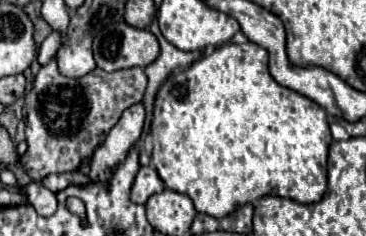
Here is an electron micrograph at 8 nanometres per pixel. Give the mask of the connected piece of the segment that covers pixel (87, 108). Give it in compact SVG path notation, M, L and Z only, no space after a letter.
M53 57L47 65L43 65L33 81L33 89L25 95L23 115L25 115L25 135L27 135L27 153L21 155L23 169L29 173L29 177L35 183L41 183L47 175L53 173L69 173L77 171L83 161L91 159L95 149L105 141L109 129L119 121L121 113L129 109L129 105L135 105L137 101L143 101L143 93L147 87L147 75L141 67L121 69L113 73L105 73L103 69L95 69L87 73L81 79L69 79L59 73L57 69L57 57Z

